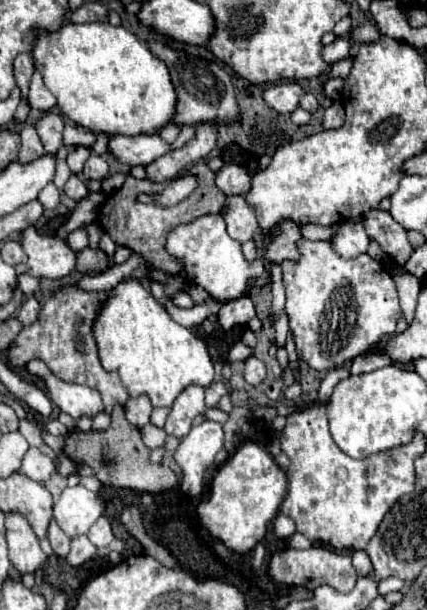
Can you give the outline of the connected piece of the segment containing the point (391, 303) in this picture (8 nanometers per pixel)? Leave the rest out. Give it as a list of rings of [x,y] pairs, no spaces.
[[[304,239],[300,241],[300,249],[304,249],[300,261],[284,261],[282,265],[286,285],[286,313],[290,321],[304,321],[304,349],[296,349],[300,359],[318,371],[342,367],[346,361],[370,351],[380,337],[396,331],[398,311],[402,309],[398,303],[396,285],[384,265],[370,259],[368,255],[342,259],[330,241]]]

